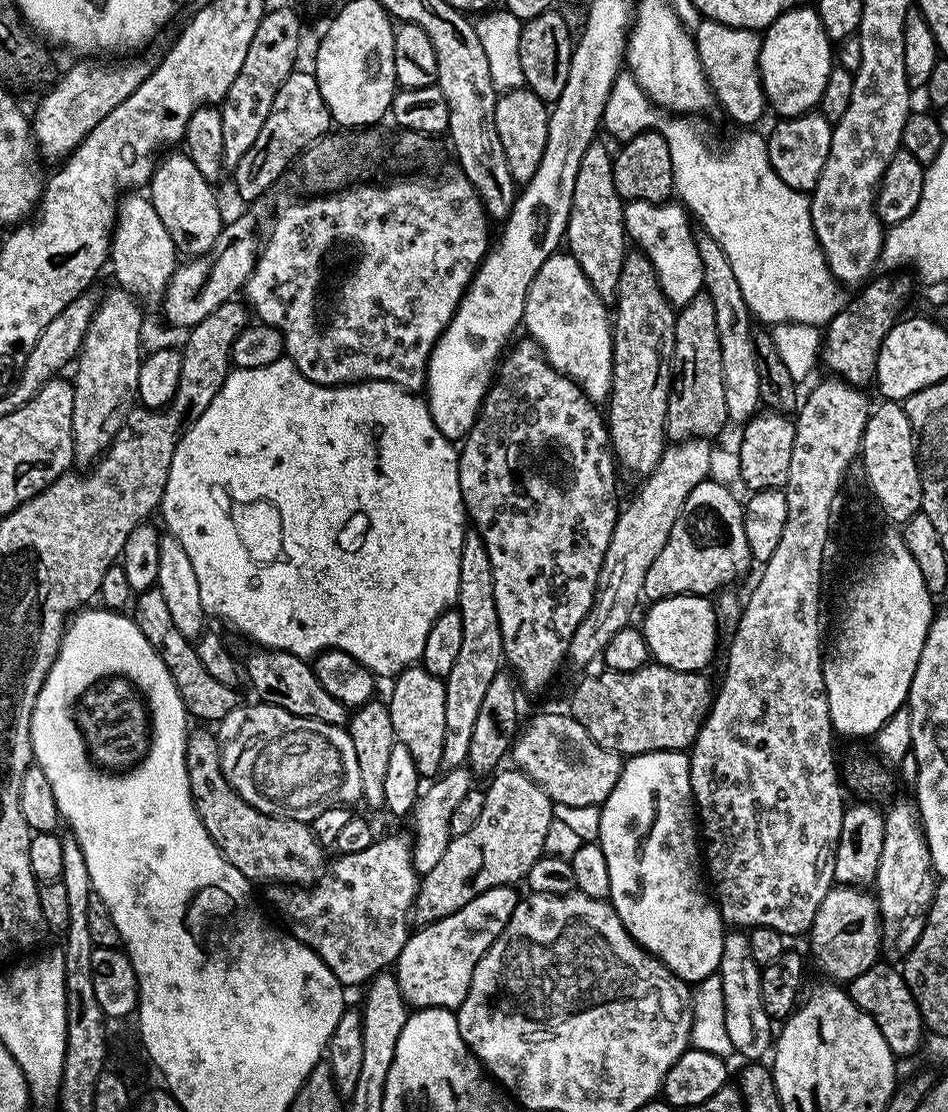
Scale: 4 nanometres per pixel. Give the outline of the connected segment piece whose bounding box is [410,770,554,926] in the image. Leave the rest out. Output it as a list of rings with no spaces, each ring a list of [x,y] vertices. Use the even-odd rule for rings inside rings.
[[[497,771],[491,777],[492,785],[484,792],[484,805],[482,814],[478,814],[478,822],[474,822],[474,826],[470,826],[470,830],[466,830],[466,834],[451,837],[445,854],[435,864],[434,870],[424,874],[419,881],[416,889],[416,901],[412,903],[410,913],[411,919],[417,925],[433,924],[436,920],[441,920],[462,910],[462,906],[466,906],[466,902],[478,898],[478,894],[482,894],[494,886],[519,885],[519,880],[521,883],[527,877],[530,866],[534,866],[536,859],[545,855],[544,843],[548,840],[548,831],[552,826],[554,827],[553,803],[548,799],[547,794],[524,772],[504,771]]]

